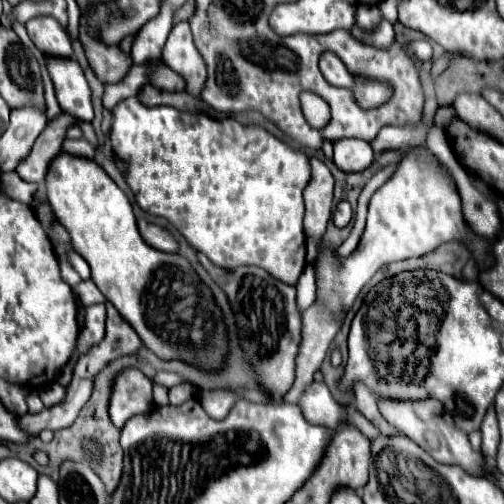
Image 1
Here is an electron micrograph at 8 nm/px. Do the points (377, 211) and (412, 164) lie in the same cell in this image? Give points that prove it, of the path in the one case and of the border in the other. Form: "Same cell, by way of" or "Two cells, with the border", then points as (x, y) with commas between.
Same cell, by way of (399, 181)

